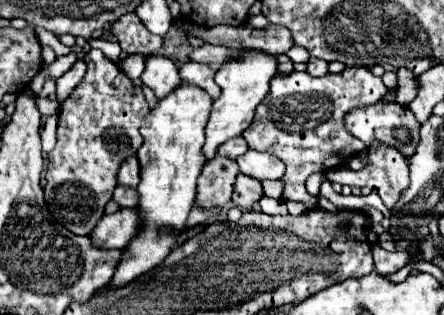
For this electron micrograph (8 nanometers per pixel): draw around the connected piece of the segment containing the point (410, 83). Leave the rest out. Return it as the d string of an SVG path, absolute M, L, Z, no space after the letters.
M399 69L397 77L399 77L399 91L395 93L393 103L409 105L417 95L417 77L409 69Z

